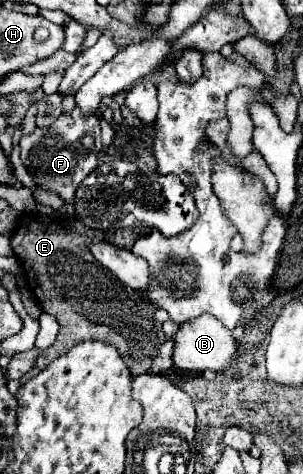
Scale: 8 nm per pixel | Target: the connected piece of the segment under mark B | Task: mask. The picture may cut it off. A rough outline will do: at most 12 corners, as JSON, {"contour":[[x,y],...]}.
{"contour":[[214,316],[172,336],[180,370],[226,372],[236,338]]}

